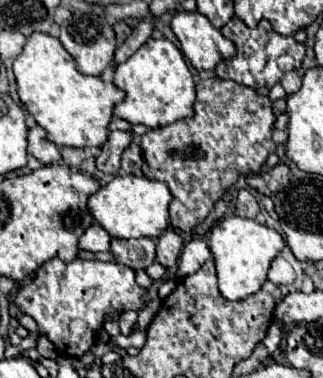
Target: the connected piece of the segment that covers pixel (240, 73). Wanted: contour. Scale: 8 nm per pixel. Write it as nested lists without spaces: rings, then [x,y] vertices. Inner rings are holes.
[[[231,17],[229,23],[221,29],[227,39],[233,41],[235,45],[235,57],[233,59],[223,59],[215,67],[215,77],[219,79],[231,79],[235,83],[247,85],[251,89],[257,87],[267,87],[271,89],[275,83],[281,81],[281,77],[287,71],[299,69],[301,61],[305,57],[305,43],[299,43],[293,35],[279,35],[273,31],[269,21],[261,21],[257,27],[249,29],[239,17]]]

